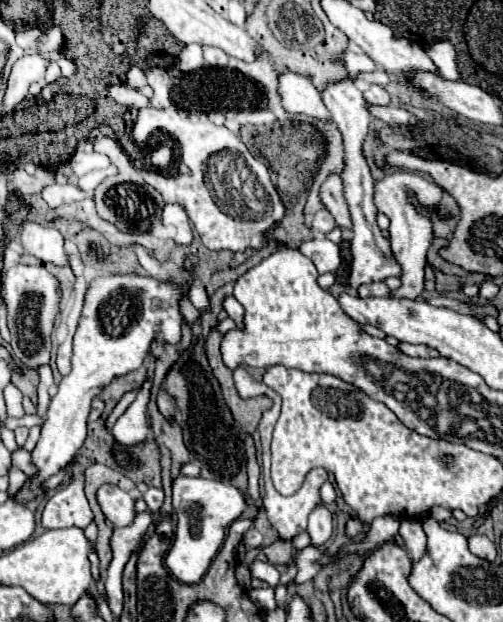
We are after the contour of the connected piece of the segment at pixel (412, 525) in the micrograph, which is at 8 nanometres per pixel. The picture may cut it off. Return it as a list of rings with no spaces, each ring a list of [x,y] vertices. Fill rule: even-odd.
[[[405,519],[399,527],[399,535],[403,539],[403,547],[407,549],[411,559],[417,563],[423,557],[423,551],[427,547],[427,535],[425,535],[421,523]]]

